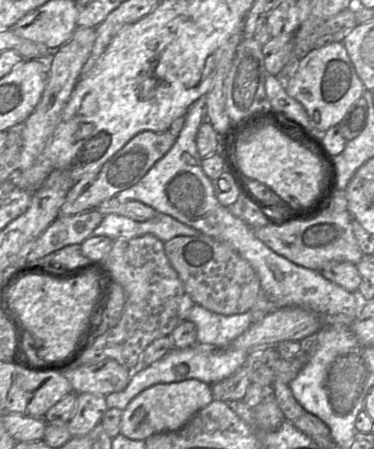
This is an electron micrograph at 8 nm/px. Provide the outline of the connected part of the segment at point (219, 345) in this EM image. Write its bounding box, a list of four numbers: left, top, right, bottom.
[105,304,252,411]

